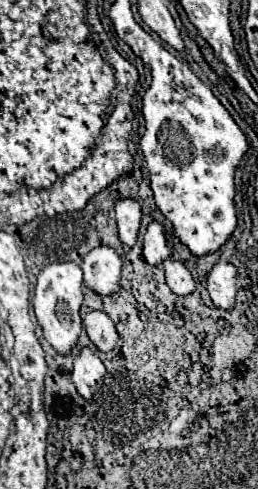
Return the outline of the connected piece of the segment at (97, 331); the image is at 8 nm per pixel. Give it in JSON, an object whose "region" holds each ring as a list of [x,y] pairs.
{"region":[[[90,311],[84,317],[84,329],[90,337],[90,341],[102,351],[102,353],[110,353],[116,343],[114,343],[114,323],[110,321],[110,317],[104,311]]]}

